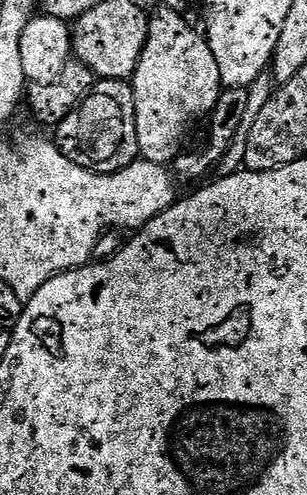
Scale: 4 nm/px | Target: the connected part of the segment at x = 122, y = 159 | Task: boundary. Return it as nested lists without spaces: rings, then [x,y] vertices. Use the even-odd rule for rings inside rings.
[[[102,80],[94,83],[93,91],[63,122],[56,125],[55,143],[64,156],[83,170],[111,174],[131,166],[140,157],[136,133],[136,104],[129,80]]]

